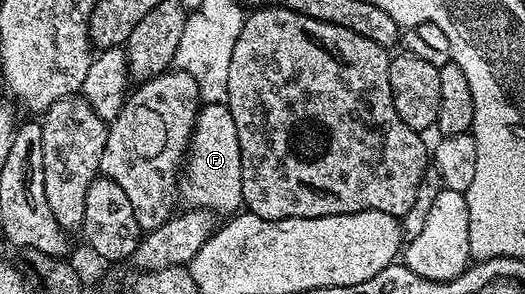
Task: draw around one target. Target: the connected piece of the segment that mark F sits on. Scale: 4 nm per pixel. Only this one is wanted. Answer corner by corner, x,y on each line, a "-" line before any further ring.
204,104
195,120
194,133
185,155
185,162
177,180
177,195
191,209
216,211
231,217
243,207
241,193
241,145
237,127
226,104

